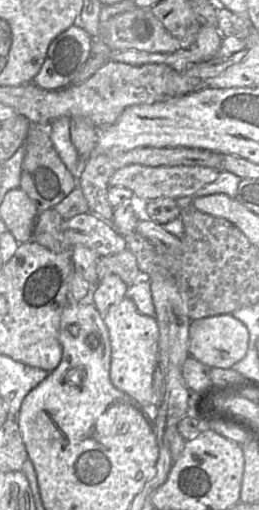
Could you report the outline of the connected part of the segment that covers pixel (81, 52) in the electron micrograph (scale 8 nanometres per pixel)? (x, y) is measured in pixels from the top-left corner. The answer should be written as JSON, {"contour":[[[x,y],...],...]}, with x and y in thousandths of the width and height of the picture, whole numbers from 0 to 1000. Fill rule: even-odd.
{"contour":[[[305,45],[282,47],[201,78],[124,163],[208,178],[266,169],[340,118],[355,84],[340,63]]]}

